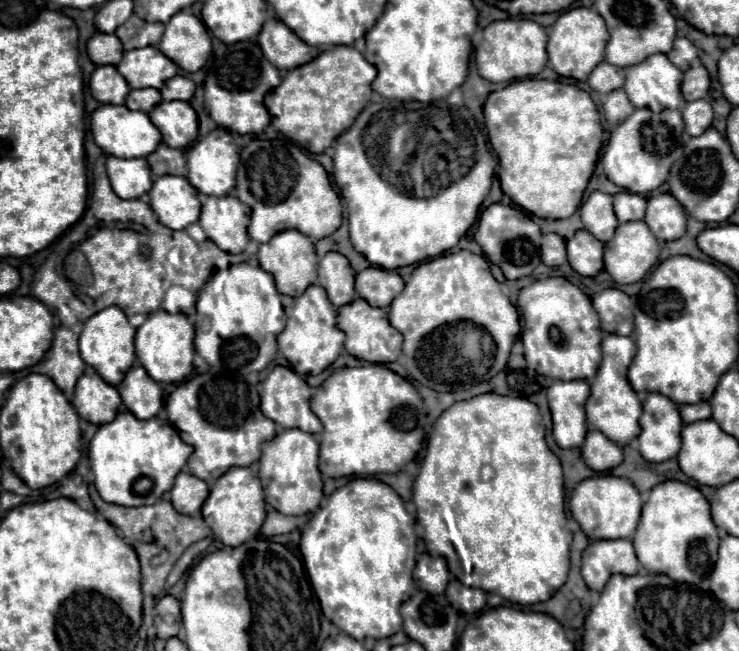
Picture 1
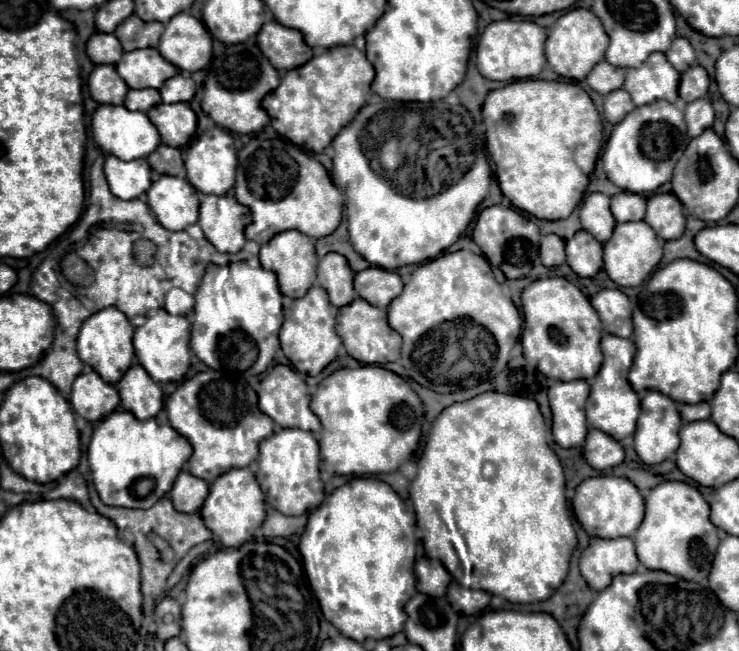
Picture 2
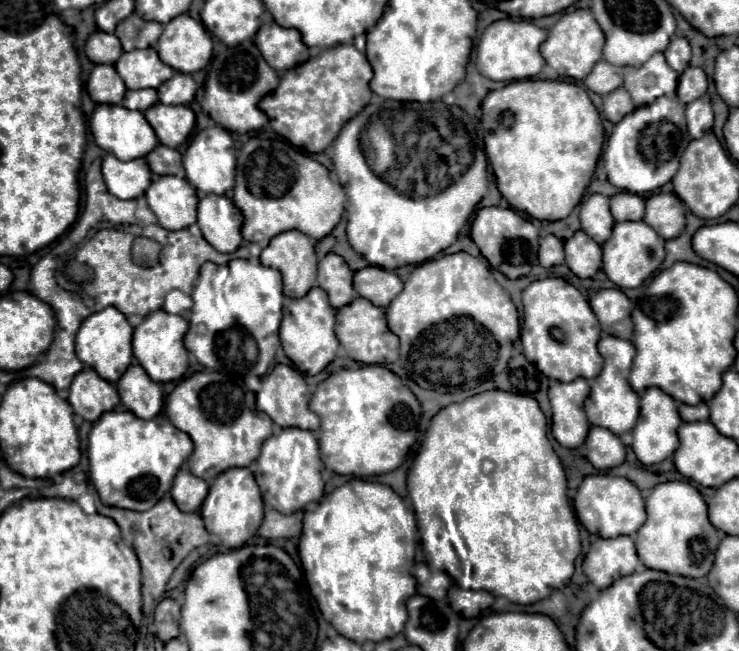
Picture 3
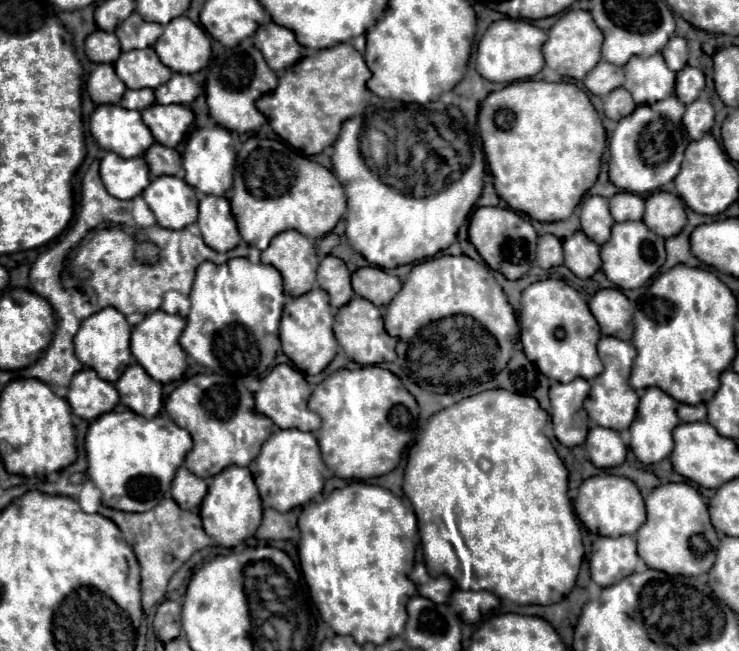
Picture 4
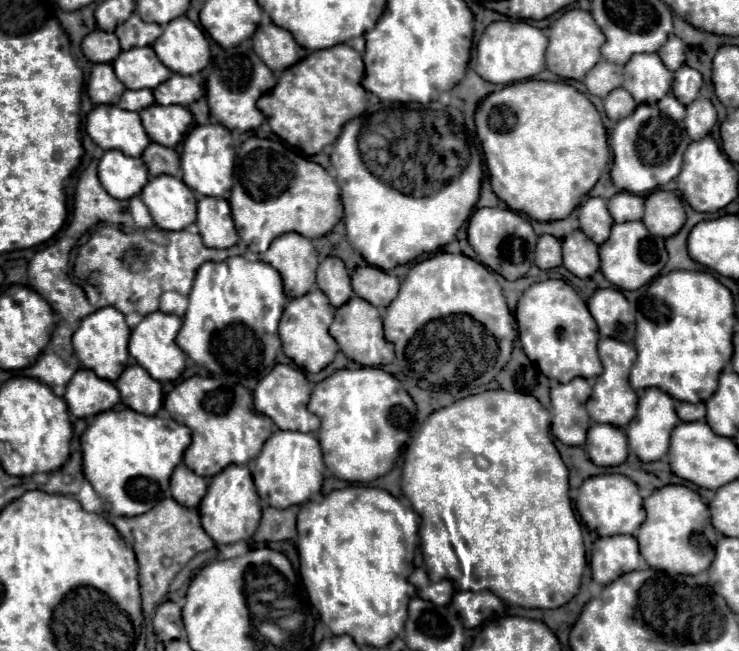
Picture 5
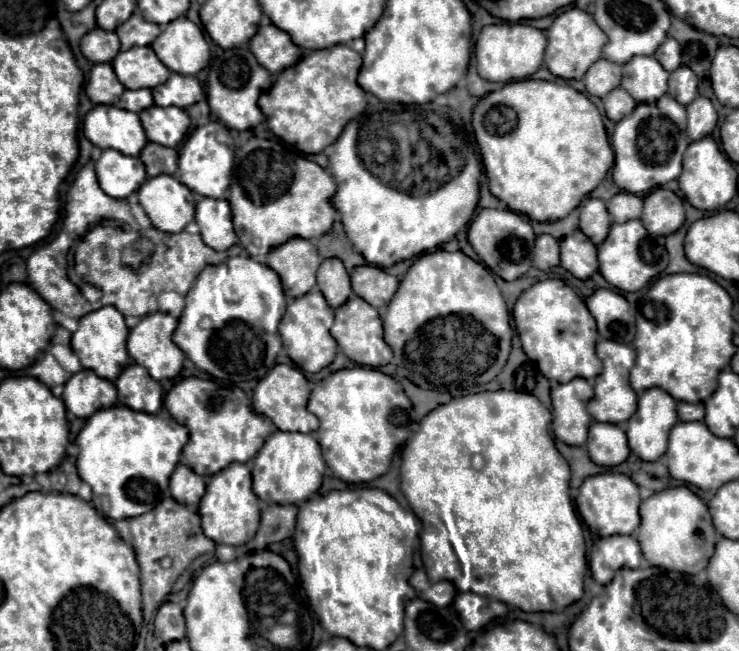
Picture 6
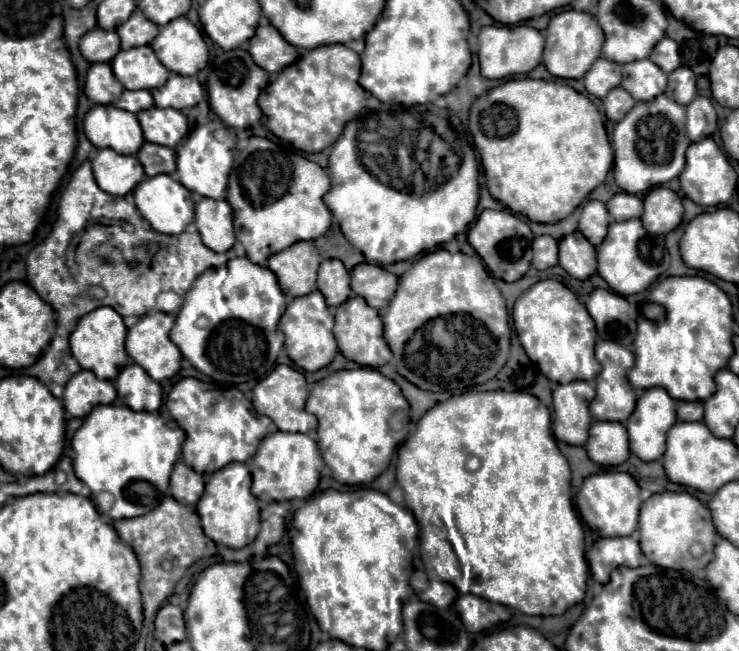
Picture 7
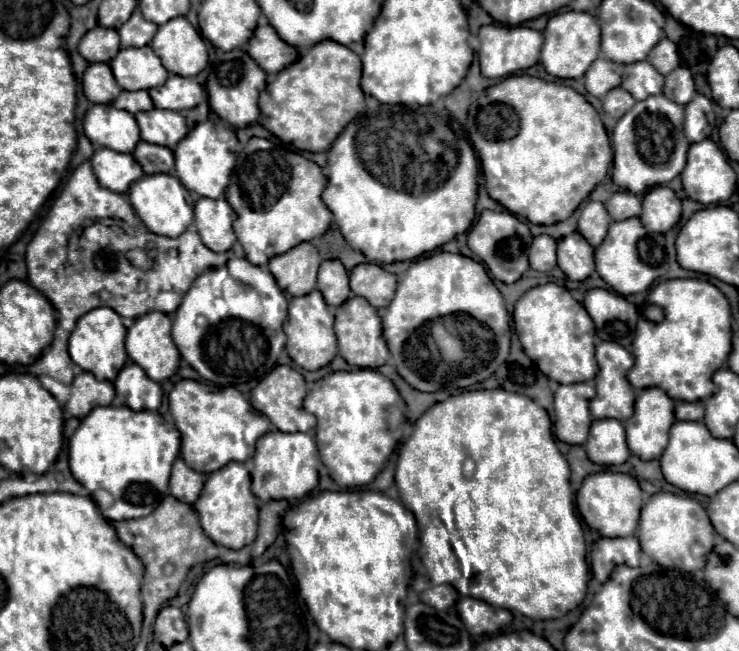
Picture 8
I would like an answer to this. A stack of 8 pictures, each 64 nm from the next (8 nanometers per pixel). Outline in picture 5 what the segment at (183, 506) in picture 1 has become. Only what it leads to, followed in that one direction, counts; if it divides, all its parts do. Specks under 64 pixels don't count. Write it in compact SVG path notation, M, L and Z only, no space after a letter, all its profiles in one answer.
M180 464L180 466L176 466L176 470L170 478L170 490L178 504L182 504L186 508L194 508L200 504L202 496L206 494L206 480L202 476L196 476L184 464Z

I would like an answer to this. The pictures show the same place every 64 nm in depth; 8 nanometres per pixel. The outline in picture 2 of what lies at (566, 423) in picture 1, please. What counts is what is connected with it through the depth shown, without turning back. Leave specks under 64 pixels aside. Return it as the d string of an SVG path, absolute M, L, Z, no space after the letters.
M584 380L554 382L548 388L548 400L552 408L552 434L562 448L574 448L584 444L588 432L584 404L588 398L588 384Z

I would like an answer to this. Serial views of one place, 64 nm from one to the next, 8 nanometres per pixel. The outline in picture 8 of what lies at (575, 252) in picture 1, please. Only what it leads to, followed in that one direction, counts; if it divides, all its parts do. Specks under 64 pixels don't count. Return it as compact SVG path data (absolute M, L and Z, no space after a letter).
M580 232L558 240L558 268L570 280L586 280L594 272L594 248Z

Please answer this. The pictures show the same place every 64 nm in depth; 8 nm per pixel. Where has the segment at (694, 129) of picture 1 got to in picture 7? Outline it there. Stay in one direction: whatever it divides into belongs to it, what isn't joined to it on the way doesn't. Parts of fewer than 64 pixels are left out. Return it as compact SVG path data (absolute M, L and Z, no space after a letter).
M698 96L692 104L686 106L686 132L692 142L708 138L716 130L716 112L712 100L706 96Z

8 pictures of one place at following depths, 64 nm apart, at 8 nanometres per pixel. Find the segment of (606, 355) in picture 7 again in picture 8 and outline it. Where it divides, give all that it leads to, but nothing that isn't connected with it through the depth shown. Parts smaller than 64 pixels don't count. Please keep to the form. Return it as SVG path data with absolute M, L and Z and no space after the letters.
M600 342L596 346L596 360L598 360L598 374L596 374L596 396L590 400L590 412L594 418L616 418L628 420L634 408L634 390L626 378L628 370L634 364L632 354L616 342Z

